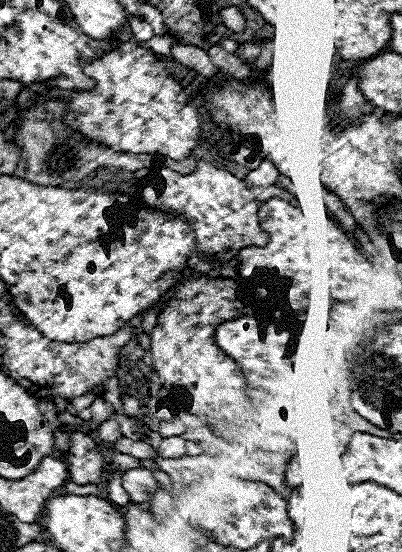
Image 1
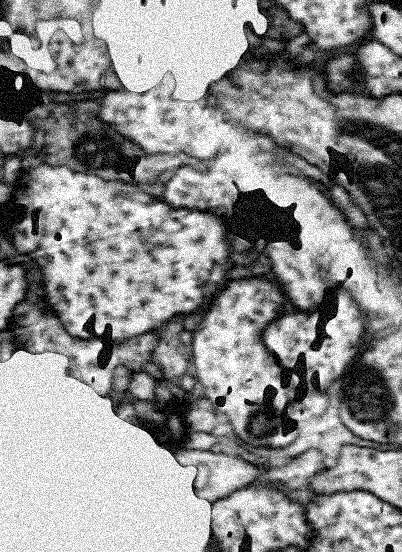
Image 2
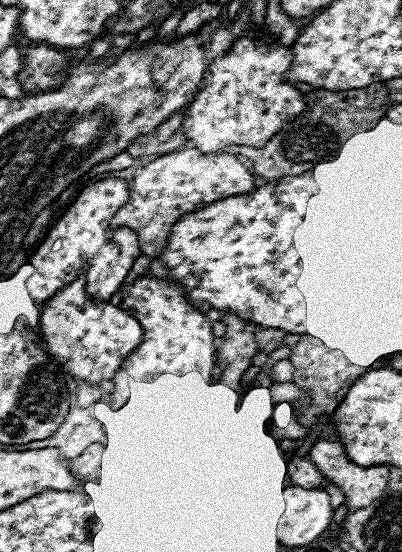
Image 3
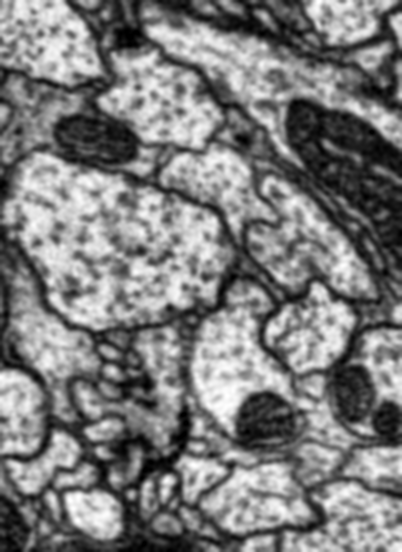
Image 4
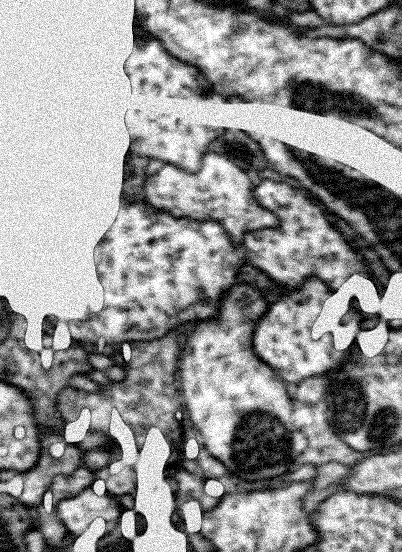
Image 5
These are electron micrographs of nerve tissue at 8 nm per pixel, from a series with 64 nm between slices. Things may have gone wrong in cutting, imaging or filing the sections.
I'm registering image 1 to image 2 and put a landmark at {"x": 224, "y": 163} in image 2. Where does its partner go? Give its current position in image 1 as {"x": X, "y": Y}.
{"x": 197, "y": 165}

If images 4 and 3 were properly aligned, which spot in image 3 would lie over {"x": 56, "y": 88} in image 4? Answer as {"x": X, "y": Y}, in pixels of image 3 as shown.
{"x": 342, "y": 96}

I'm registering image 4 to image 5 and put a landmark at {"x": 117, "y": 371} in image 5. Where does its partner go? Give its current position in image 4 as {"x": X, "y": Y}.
{"x": 119, "y": 361}

